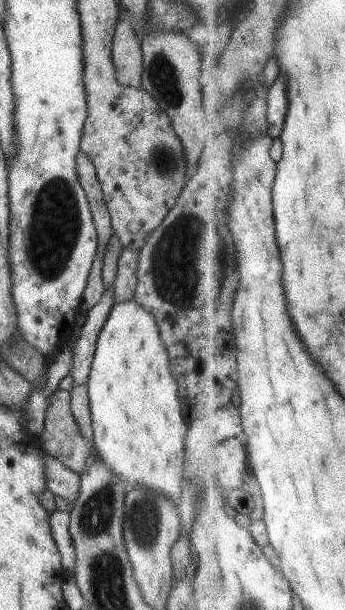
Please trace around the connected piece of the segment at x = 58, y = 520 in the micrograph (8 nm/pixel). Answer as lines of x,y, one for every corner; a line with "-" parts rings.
56,510
49,515
49,525
51,525
51,537
57,545
61,554
62,564
66,571
73,574
75,571
75,549
71,543
71,534
69,533
70,512

